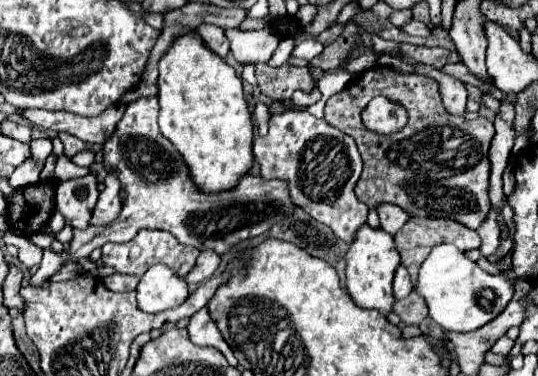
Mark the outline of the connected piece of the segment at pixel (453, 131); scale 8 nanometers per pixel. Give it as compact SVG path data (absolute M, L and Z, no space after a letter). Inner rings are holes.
M375 65L363 73L359 73L341 93L333 95L325 105L325 121L333 127L339 127L343 133L351 135L359 147L359 153L363 157L363 175L355 187L357 197L367 203L367 207L377 207L379 203L395 203L401 209L405 209L411 217L443 217L453 219L469 229L477 229L479 223L487 217L487 211L491 209L487 187L489 187L489 143L495 135L493 123L487 119L475 119L465 121L463 117L453 117L445 111L439 95L439 83L427 75L403 75L397 73L391 67ZM377 95L385 95L389 99L395 99L397 103L403 103L409 111L409 123L403 127L403 131L395 135L375 135L373 131L367 131L361 123L361 111L363 107Z

